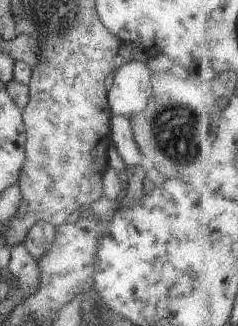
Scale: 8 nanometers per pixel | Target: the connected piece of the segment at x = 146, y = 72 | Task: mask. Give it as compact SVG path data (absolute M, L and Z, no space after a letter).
M137 60L122 61L115 69L112 87L107 93L112 116L141 112L152 98L152 71Z

